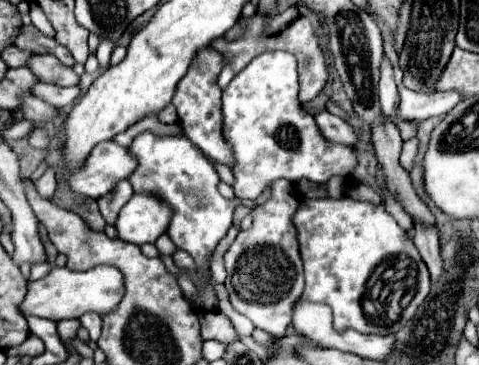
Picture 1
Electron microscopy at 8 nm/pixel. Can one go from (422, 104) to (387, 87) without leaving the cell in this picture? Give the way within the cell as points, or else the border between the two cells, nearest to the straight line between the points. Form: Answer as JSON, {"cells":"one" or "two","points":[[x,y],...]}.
{"cells":"two","points":[[395,81],[397,83],[399,93],[399,105],[396,119]]}

